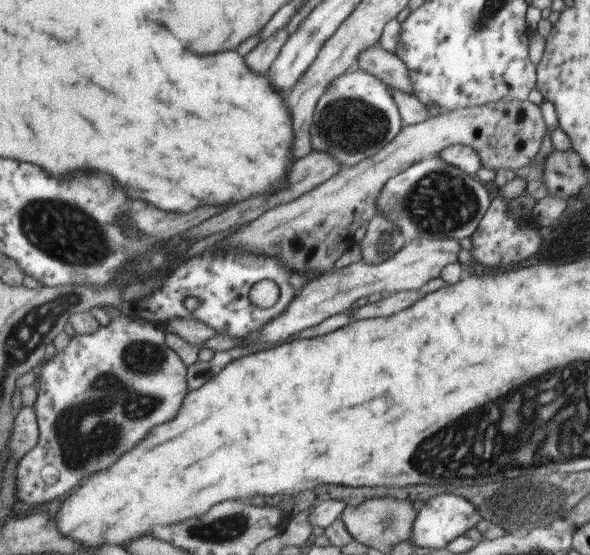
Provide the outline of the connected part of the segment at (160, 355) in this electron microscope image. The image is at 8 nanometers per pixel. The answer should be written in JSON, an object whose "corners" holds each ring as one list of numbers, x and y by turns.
{"corners":[[122,314,112,319,107,326,101,326,96,334,76,334,62,352,58,351,50,361,47,361,39,377,39,392,35,404,39,424,39,440,38,444,24,456,17,468,16,490,18,499,33,507,46,504,46,502,52,502,56,498,62,498,62,496,70,494,84,478,88,478,94,472,100,472,104,468,110,468,110,464,114,464,128,450,132,450,154,426,158,426,162,422,168,422,168,420,172,420,178,414,182,402,186,402,186,396,190,394,188,378,189,366,184,365,184,362,180,360,180,356,166,344,166,333,162,326,153,322,145,321,136,315,126,316]]}

